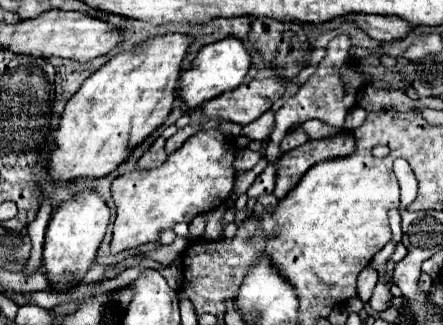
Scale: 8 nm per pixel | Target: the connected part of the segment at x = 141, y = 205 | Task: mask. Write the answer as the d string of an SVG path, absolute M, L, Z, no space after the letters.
M218 128L196 132L178 152L154 170L134 170L112 182L112 200L116 206L112 254L138 248L146 242L156 242L160 232L178 222L190 224L198 214L206 214L222 206L234 186L234 144L220 134Z

